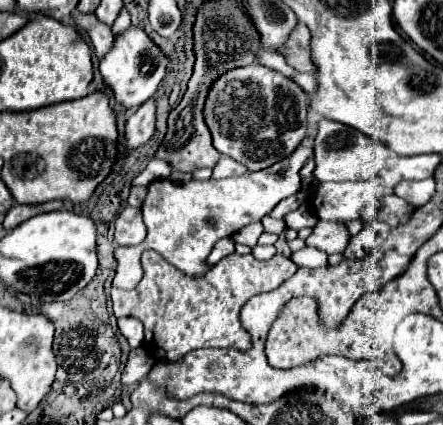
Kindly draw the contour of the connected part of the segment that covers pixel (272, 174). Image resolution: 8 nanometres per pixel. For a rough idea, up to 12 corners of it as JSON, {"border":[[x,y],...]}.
{"border":[[315,131],[293,155],[227,179],[151,183],[147,237],[115,249],[113,287],[141,281],[157,251],[187,277],[221,237],[301,189]]}

